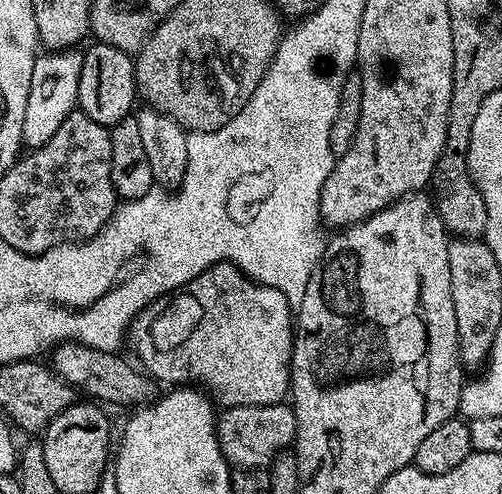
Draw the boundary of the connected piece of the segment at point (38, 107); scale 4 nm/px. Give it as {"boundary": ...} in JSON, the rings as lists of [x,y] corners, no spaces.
{"boundary":[[[52,49],[44,54],[37,58],[34,73],[30,77],[26,117],[22,121],[23,142],[32,149],[50,141],[50,137],[58,133],[58,125],[66,121],[71,111],[77,110],[78,81],[84,60],[83,54],[76,49]]]}

